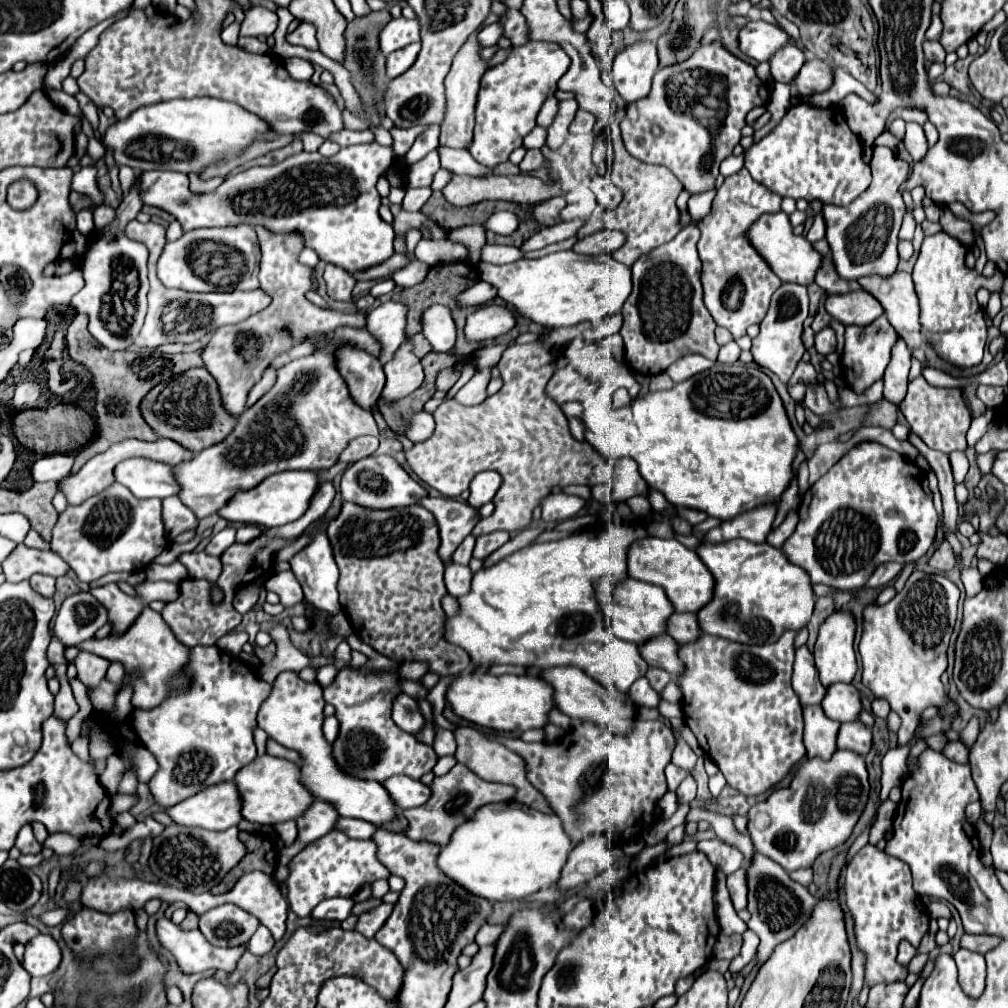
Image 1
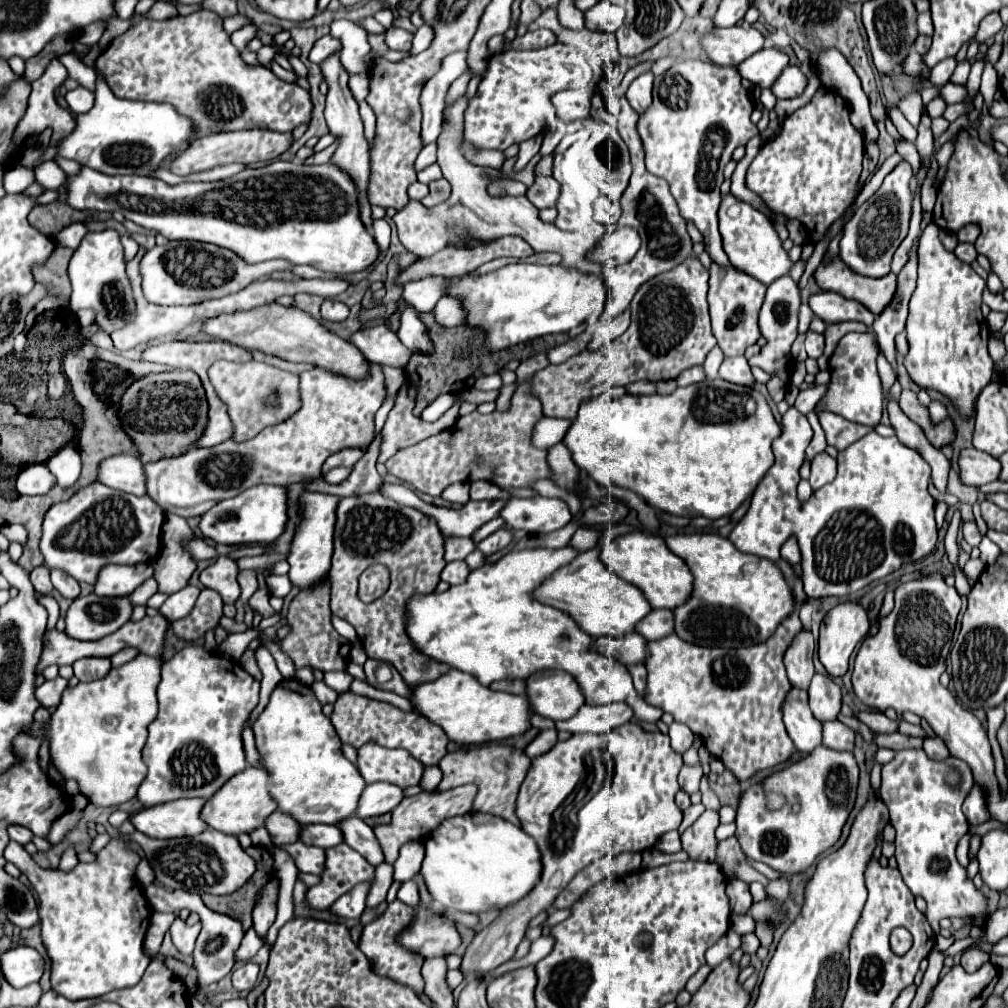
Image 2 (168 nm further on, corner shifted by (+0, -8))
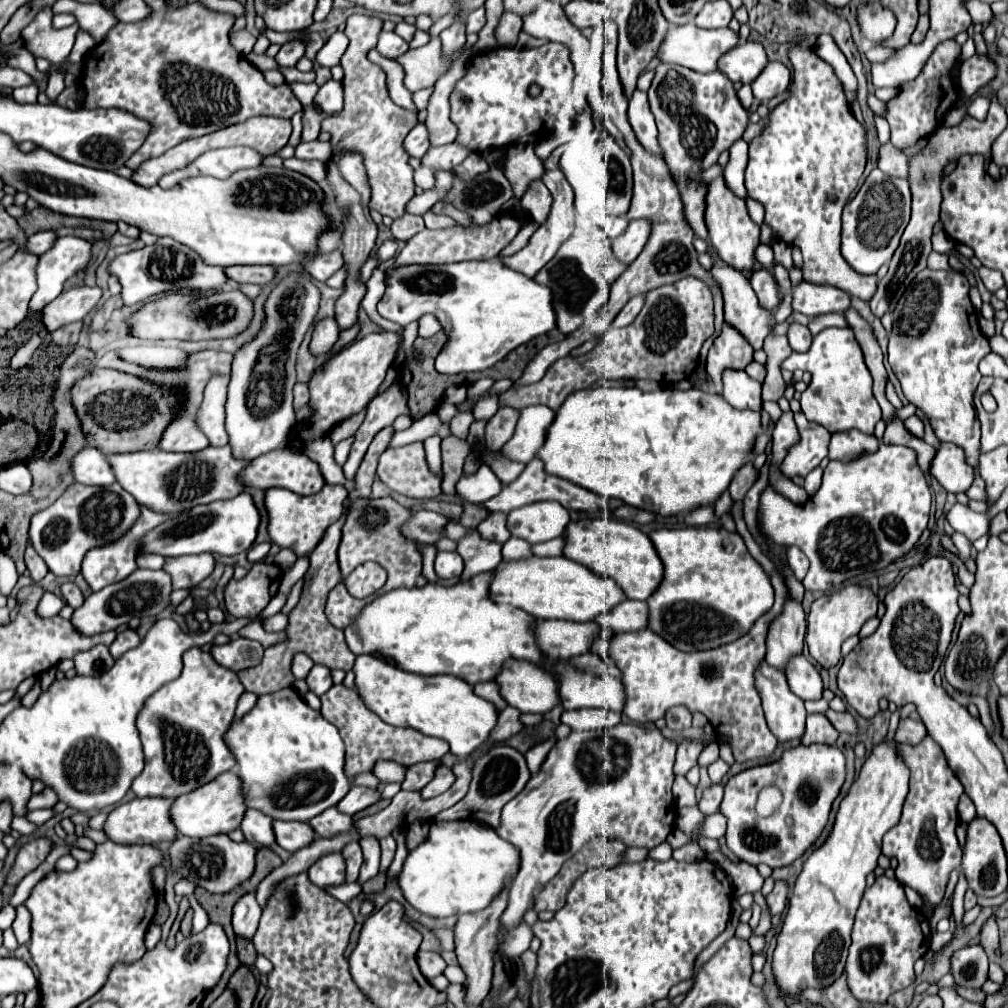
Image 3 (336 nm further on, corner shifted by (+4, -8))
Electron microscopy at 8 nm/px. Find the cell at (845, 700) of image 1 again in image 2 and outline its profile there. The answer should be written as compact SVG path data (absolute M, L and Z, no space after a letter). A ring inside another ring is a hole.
M815 673L809 683L809 707L819 721L837 719L841 711L841 689L827 675Z

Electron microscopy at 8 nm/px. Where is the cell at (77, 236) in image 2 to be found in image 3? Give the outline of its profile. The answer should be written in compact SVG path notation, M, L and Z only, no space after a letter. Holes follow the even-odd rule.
M39 231L39 233L29 237L29 251L37 253L37 255L43 255L45 251L49 251L55 245L57 237L59 235L55 231Z

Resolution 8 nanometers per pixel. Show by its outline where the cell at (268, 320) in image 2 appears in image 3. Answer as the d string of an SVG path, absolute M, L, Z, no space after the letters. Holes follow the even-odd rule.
M241 291L215 293L209 297L195 299L193 295L163 295L147 305L143 305L131 319L133 335L141 339L227 339L243 333L251 325L253 319L253 299L243 295Z

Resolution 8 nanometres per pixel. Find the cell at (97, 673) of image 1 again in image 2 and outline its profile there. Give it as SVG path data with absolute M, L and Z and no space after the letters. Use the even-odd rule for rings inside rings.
M87 657L87 659L75 661L73 669L75 669L75 677L79 681L95 681L109 673L111 661L109 661L109 657Z

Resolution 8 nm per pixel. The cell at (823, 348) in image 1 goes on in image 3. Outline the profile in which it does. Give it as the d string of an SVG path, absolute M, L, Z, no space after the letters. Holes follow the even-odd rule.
M793 323L789 327L787 337L789 337L789 345L793 347L793 351L799 351L799 353L805 353L813 343L813 335L811 335L809 327L799 325L799 323Z

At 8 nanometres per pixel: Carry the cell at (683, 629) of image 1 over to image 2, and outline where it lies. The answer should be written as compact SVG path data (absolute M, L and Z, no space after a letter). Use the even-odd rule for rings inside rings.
M653 609L649 611L637 625L635 633L643 635L647 641L663 639L673 633L673 613L669 609Z

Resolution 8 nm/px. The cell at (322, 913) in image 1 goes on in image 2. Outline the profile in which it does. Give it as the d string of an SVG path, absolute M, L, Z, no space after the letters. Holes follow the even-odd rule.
M365 881L365 883L359 883L357 887L353 887L353 891L345 893L341 899L337 899L337 903L333 903L333 913L341 915L341 917L347 917L347 919L357 919L361 917L363 909L365 909L365 899L367 899L367 893L371 889L371 883Z

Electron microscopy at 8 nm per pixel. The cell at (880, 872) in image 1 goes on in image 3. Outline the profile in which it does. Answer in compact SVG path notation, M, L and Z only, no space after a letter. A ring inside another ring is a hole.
M879 875L875 883L865 889L851 933L845 973L847 987L853 997L861 1003L887 1003L889 995L909 987L915 981L913 965L927 953L929 941L929 919L919 909L909 905L903 885L897 879Z

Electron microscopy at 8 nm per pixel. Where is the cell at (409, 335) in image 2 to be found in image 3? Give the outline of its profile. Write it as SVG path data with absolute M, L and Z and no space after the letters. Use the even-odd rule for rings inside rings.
M463 261L453 265L407 265L399 267L393 273L393 279L389 281L389 287L385 289L385 295L377 303L377 311L381 317L393 321L393 315L423 315L429 311L429 303L435 299L435 289L441 297L441 287L445 287L445 295L449 295L449 307L441 311L441 315L435 315L443 331L447 333L447 343L443 351L437 357L437 371L445 375L455 373L469 373L469 371L483 371L493 367L497 361L501 361L509 351L515 347L531 341L537 335L549 333L557 327L555 311L553 311L553 293L549 293L549 287L543 287L535 279L509 269L501 265L499 261Z

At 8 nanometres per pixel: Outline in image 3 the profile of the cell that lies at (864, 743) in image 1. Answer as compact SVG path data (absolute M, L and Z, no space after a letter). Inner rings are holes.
M813 713L807 717L807 727L805 727L805 735L803 735L801 743L803 745L811 745L811 743L835 745L837 737L839 737L839 731L833 729L833 725L825 719L825 715Z

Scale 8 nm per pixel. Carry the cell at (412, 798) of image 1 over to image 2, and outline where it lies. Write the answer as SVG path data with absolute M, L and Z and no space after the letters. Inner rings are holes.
M371 783L363 789L355 815L365 819L365 817L375 817L375 815L389 813L401 799L403 799L403 791L397 785Z

